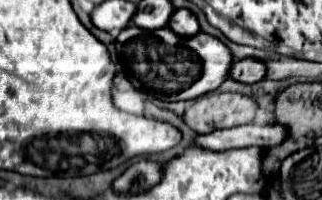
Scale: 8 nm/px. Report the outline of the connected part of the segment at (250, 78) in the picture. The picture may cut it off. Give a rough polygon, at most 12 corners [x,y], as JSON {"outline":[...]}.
{"outline":[[255,58],[231,64],[229,78],[255,84],[263,80],[263,64]]}

